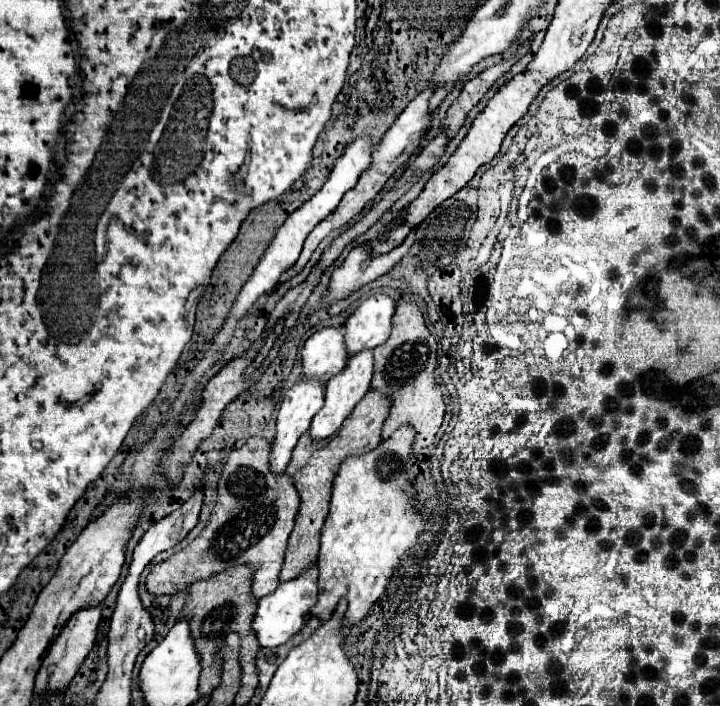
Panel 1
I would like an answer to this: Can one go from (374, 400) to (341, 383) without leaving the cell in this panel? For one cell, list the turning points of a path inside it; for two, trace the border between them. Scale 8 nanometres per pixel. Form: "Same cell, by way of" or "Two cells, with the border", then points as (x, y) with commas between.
Two cells, with the border (327, 437), (332, 437), (341, 428), (345, 419), (353, 412), (357, 403), (360, 403), (361, 399), (365, 398), (367, 391), (370, 391), (370, 389)

